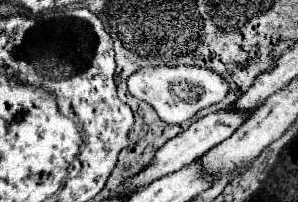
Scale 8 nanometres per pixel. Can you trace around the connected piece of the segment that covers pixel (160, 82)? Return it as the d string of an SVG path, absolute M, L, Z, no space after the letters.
M177 65L177 67L143 67L137 69L129 79L129 93L141 101L147 101L165 123L183 123L195 117L197 111L219 103L227 91L227 81L217 75L215 71L209 71L205 67L193 67L193 65Z

